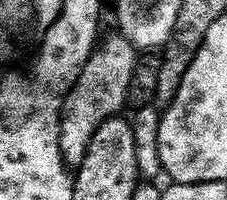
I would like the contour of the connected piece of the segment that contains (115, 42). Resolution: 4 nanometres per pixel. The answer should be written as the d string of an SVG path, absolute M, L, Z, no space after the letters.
M113 31L110 37L102 36L98 40L93 52L83 63L75 83L69 88L69 94L61 103L59 151L66 166L81 165L91 137L95 135L101 121L118 116L122 112L121 108L127 105L129 84L133 81L138 58L138 50L120 31Z

